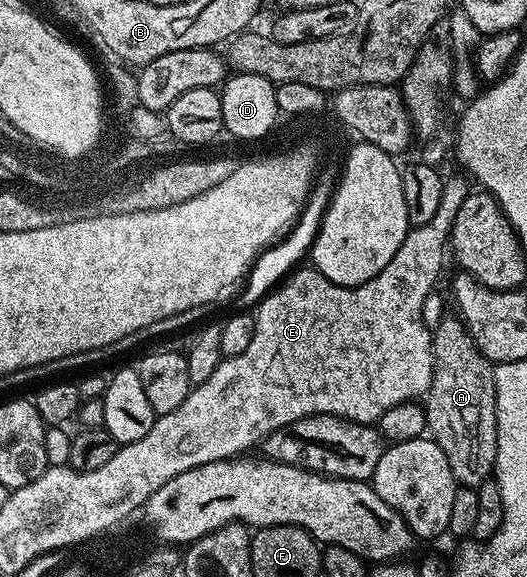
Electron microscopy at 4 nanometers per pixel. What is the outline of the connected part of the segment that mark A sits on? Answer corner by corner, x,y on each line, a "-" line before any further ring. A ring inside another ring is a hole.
445,316
441,320
441,324
437,324
437,328
431,331
431,351
433,352
433,380
431,386
425,395
425,409
427,411
427,434
441,448
441,452
445,452
445,456
449,460
449,468
453,472
456,483
463,488
478,488
478,486
488,481
495,473
495,461
497,460
497,396
495,395
495,366
487,357
479,351
477,344
473,340
473,336
467,330
467,325
463,323
463,319
458,316

